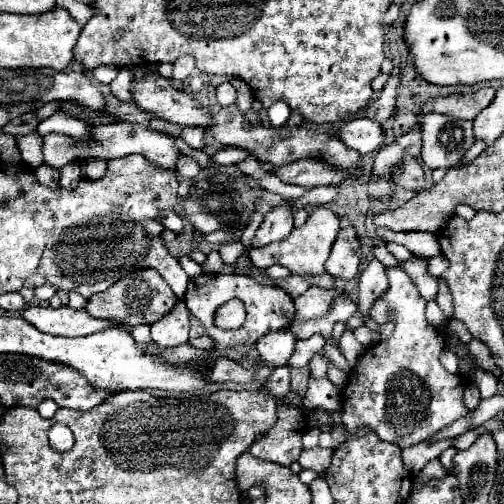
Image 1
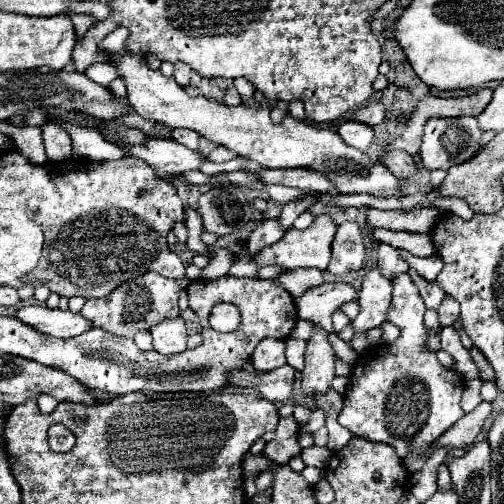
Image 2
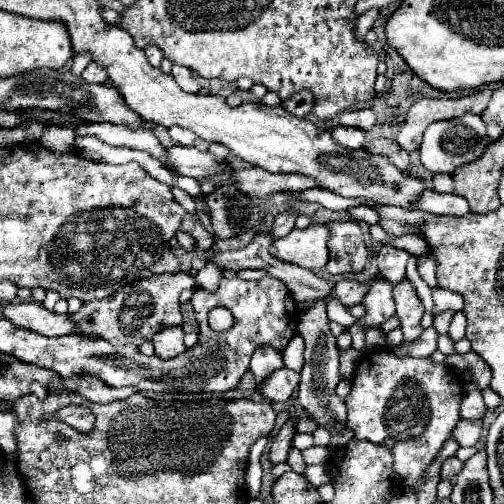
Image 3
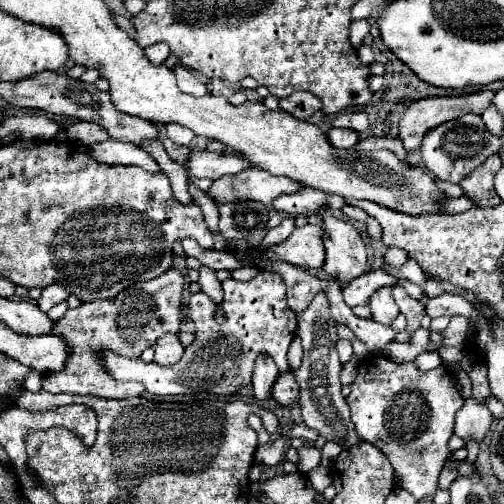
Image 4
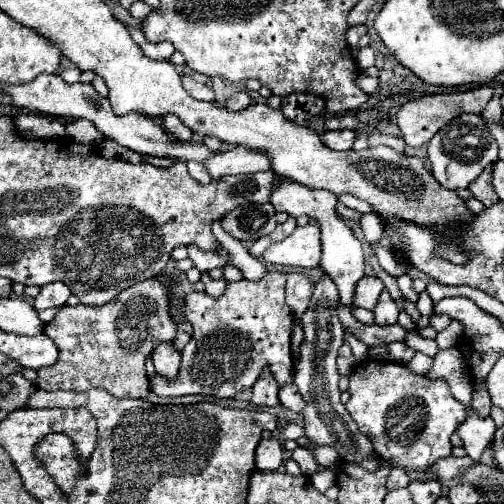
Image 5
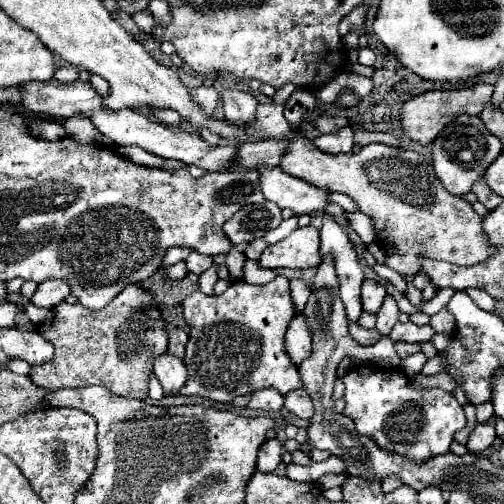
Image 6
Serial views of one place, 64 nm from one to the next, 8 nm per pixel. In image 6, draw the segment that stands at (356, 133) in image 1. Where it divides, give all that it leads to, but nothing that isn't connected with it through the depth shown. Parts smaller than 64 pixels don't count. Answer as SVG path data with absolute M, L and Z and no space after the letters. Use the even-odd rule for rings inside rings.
M350 126L340 128L336 132L330 134L322 134L314 140L314 144L324 150L324 152L332 152L332 154L340 154L340 152L352 152L354 146L354 132Z

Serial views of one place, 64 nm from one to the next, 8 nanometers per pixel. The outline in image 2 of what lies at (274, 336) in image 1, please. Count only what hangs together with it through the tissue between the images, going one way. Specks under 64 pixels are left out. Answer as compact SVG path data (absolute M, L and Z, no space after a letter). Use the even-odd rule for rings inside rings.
M264 338L256 346L252 354L252 362L254 362L254 368L260 372L268 372L268 370L284 366L286 364L286 340Z

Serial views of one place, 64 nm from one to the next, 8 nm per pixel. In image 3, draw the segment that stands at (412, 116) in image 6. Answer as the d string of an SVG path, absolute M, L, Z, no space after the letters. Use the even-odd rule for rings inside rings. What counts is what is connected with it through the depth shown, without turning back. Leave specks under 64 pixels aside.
M484 88L472 96L462 98L420 98L406 116L404 126L400 128L396 142L406 150L414 152L420 146L424 130L438 120L452 120L458 116L464 116L468 112L482 114L482 110L488 106L488 100L492 96L492 90Z

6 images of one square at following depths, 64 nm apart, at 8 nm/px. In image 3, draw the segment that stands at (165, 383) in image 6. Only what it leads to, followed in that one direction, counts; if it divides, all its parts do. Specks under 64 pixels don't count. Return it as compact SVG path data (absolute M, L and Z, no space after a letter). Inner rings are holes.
M182 326L162 328L162 330L156 332L156 336L152 338L152 344L154 344L156 356L160 356L160 358L164 358L164 360L176 358L178 354L182 354L182 352L186 350Z

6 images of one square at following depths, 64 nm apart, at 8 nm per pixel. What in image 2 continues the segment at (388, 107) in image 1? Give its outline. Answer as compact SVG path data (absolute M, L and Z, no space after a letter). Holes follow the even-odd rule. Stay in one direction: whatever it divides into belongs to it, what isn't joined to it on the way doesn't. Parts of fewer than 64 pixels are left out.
M374 100L370 106L360 108L352 116L352 120L360 120L364 124L380 124L384 120L384 114L386 114L386 106L382 104L382 100Z

